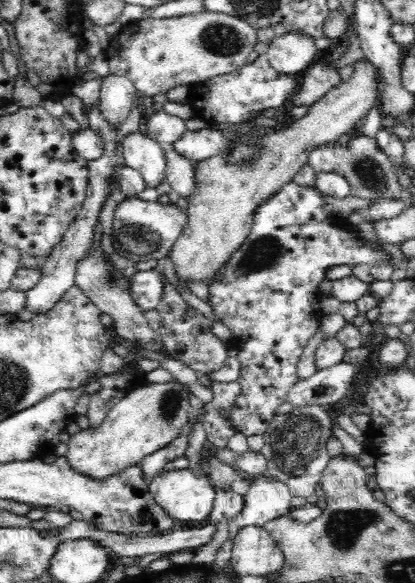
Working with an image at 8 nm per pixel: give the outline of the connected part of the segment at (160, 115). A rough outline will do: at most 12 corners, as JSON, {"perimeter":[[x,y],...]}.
{"perimeter":[[154,112],[142,129],[161,146],[187,131],[186,121]]}

